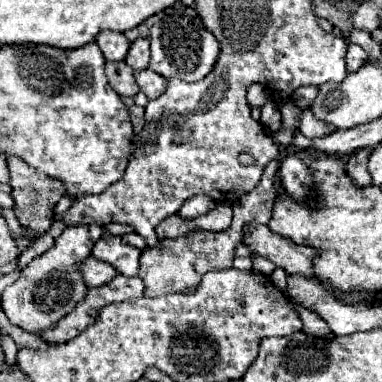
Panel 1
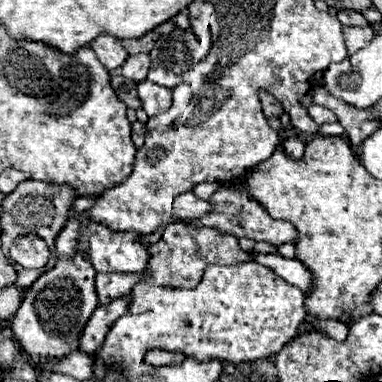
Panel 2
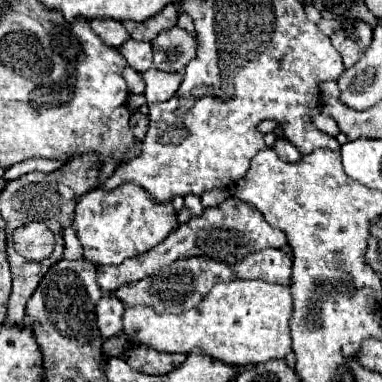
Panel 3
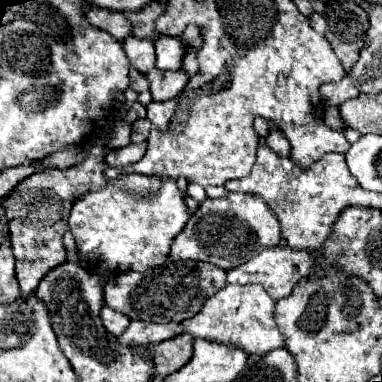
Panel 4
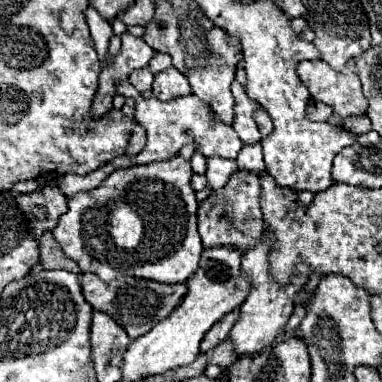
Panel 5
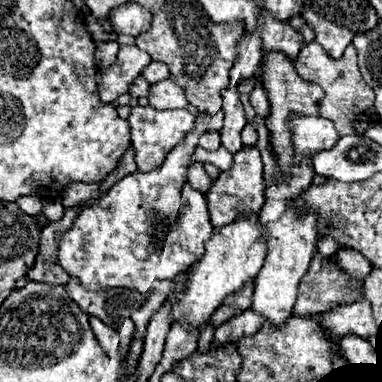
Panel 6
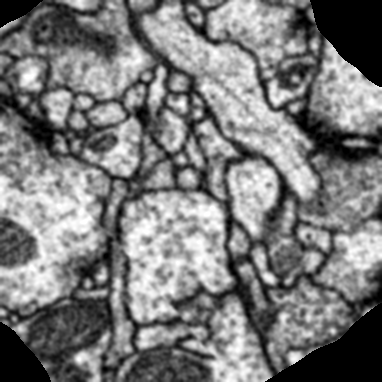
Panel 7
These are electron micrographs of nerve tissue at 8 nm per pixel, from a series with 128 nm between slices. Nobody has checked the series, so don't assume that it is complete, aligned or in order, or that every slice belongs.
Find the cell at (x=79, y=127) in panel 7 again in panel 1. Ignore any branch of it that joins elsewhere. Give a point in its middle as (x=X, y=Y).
(x=120, y=76)

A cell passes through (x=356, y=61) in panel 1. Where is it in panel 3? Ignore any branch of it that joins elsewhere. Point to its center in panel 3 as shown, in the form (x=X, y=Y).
(x=355, y=40)

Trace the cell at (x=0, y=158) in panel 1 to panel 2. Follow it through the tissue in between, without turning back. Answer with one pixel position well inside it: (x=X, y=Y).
(x=7, y=180)

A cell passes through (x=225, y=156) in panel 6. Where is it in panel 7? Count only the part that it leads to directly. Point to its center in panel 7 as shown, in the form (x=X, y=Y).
(x=162, y=175)

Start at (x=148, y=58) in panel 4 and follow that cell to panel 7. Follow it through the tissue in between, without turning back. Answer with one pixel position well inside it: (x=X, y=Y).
(x=57, y=104)

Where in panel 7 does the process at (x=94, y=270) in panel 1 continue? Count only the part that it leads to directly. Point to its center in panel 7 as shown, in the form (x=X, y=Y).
(x=219, y=151)

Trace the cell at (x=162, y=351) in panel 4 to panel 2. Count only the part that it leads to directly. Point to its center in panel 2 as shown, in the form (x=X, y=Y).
(x=157, y=358)

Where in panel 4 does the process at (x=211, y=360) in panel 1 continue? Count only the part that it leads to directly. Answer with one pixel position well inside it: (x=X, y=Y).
(x=255, y=330)

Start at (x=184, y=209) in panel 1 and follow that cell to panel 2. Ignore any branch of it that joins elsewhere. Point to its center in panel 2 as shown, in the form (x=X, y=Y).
(x=204, y=191)

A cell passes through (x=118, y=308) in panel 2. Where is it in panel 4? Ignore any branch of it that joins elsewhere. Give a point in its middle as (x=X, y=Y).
(x=116, y=323)

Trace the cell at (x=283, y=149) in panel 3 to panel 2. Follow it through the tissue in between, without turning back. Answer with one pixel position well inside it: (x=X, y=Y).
(x=293, y=148)

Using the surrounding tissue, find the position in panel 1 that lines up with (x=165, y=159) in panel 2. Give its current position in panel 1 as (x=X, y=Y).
(x=167, y=147)

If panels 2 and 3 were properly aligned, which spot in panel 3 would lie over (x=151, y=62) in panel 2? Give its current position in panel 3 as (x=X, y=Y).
(x=153, y=50)

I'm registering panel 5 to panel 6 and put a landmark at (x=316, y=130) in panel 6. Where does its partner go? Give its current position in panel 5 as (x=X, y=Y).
(x=313, y=139)

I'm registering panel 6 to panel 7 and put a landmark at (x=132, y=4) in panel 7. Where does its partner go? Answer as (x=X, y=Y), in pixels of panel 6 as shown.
(x=250, y=22)

